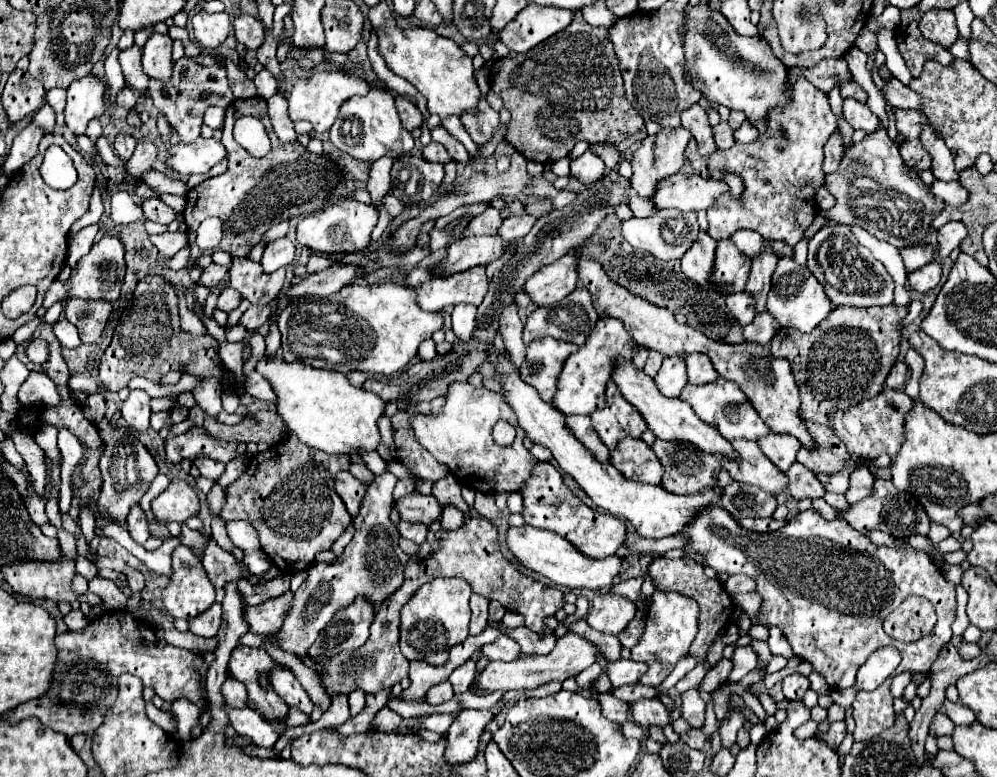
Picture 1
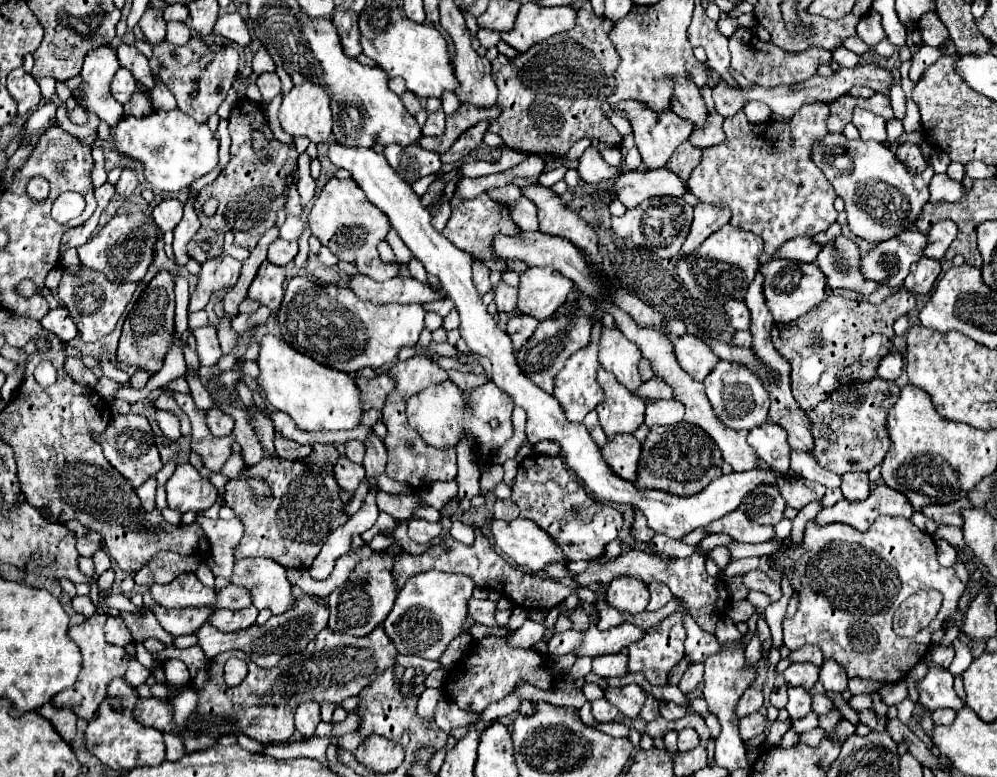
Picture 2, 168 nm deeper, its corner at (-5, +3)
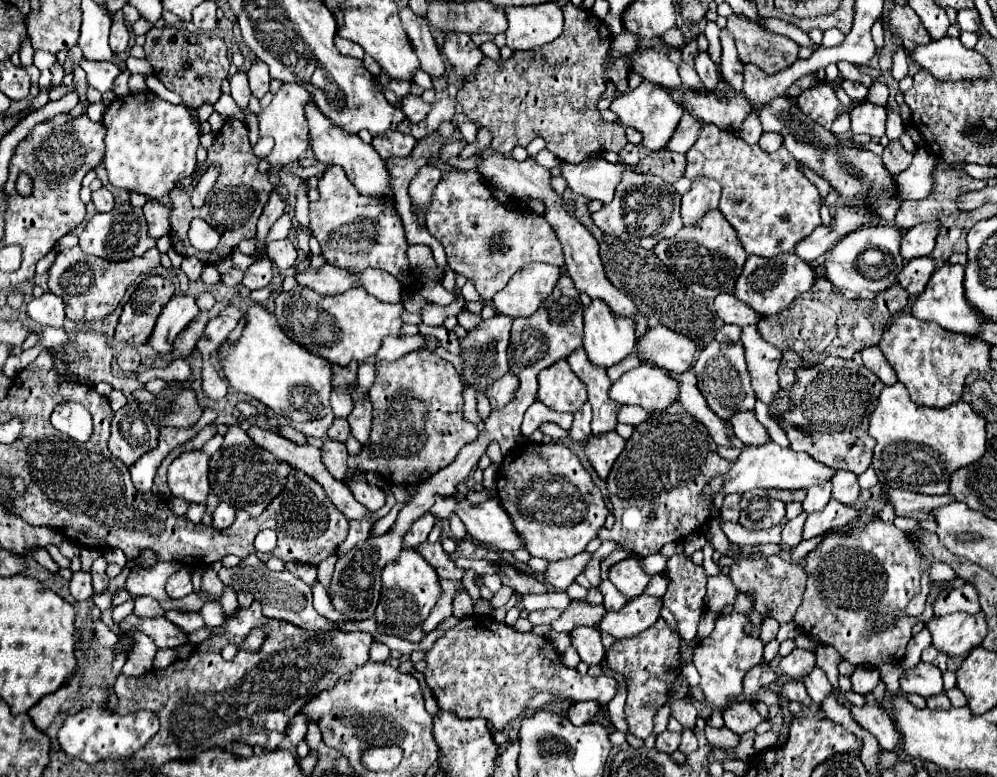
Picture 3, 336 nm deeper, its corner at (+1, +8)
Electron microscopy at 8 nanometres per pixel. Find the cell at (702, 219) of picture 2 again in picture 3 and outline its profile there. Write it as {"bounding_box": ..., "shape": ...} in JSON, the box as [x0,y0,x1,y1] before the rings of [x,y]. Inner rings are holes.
{"bounding_box":[682,177,722,225],"shape":[[[698,177],[692,181],[690,191],[682,195],[682,221],[684,225],[696,223],[706,211],[718,209],[722,187],[718,181],[708,177]]]}

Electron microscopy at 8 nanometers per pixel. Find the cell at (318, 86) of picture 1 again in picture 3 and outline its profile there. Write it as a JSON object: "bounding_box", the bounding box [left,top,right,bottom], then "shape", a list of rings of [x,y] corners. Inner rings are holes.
{"bounding_box":[258,83,312,165],"shape":[[[284,83],[280,87],[280,91],[274,95],[272,103],[260,111],[260,115],[258,115],[260,137],[270,135],[276,141],[274,149],[264,157],[270,165],[290,165],[290,163],[298,161],[300,155],[308,149],[310,133],[308,133],[308,121],[304,117],[304,107],[308,101],[312,101],[312,95],[302,85]]]}

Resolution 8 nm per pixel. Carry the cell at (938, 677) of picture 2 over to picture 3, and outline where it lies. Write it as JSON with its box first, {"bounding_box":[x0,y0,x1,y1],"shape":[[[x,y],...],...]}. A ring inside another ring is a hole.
{"bounding_box":[900,661,944,697],"shape":[[[920,661],[916,667],[902,673],[900,691],[902,693],[918,693],[922,697],[938,695],[940,691],[944,691],[942,673],[934,665]]]}

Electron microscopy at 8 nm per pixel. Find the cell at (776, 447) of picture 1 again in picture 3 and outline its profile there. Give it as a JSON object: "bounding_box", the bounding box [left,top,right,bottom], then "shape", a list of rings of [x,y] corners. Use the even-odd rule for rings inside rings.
{"bounding_box":[730,411,770,445],"shape":[[[748,411],[748,413],[736,413],[736,417],[730,419],[730,425],[734,429],[734,435],[748,443],[748,445],[764,445],[770,437],[766,433],[766,427],[762,423],[758,423],[754,411]]]}

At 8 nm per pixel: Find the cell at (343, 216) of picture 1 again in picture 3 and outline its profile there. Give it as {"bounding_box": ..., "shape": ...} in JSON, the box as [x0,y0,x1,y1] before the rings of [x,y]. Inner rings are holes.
{"bounding_box":[308,167,410,288],"shape":[[[328,167],[324,171],[324,175],[320,177],[320,183],[318,183],[318,193],[320,193],[318,201],[310,203],[308,217],[310,217],[310,229],[322,247],[322,255],[324,255],[326,263],[336,265],[340,269],[348,269],[350,273],[362,273],[366,267],[378,267],[378,269],[384,269],[384,271],[392,273],[394,277],[398,277],[405,288],[404,273],[410,271],[410,263],[406,257],[408,241],[406,241],[404,225],[396,211],[394,201],[384,201],[384,197],[364,197],[364,193],[360,193],[352,185],[352,181],[348,181],[344,169],[340,169],[340,167]]]}

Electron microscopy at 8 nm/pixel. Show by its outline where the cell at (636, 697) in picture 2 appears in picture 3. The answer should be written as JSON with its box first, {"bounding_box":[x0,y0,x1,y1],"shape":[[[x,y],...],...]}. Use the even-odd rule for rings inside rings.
{"bounding_box":[424,615,618,731],"shape":[[[482,615],[464,617],[456,627],[444,631],[432,649],[426,651],[424,661],[424,677],[440,709],[454,711],[460,719],[486,719],[496,731],[502,731],[514,721],[520,715],[520,707],[524,707],[534,693],[546,691],[554,695],[552,703],[592,699],[606,705],[618,689],[618,683],[606,675],[590,677],[566,667],[548,639],[516,631],[514,627],[490,621],[490,617]]]}

